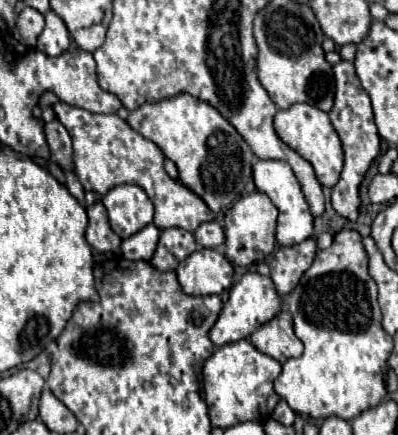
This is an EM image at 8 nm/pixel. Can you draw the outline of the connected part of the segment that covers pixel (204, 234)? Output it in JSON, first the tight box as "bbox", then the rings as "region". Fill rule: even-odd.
{"bbox":[195,221,225,248],"region":[[[217,221],[205,222],[195,230],[195,240],[201,248],[217,248],[224,243],[225,232]]]}

